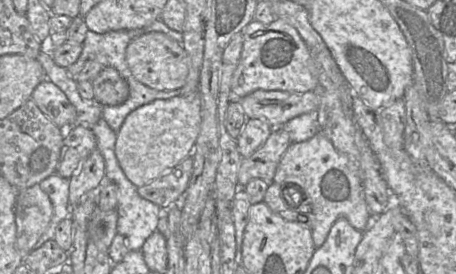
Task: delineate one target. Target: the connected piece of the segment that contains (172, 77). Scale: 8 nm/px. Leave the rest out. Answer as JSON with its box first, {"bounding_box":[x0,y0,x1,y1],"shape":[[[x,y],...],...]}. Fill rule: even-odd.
{"bounding_box":[126,32,190,90],"shape":[[[147,32],[133,39],[126,50],[126,61],[136,80],[157,90],[184,87],[190,70],[190,59],[183,45],[162,32]]]}

